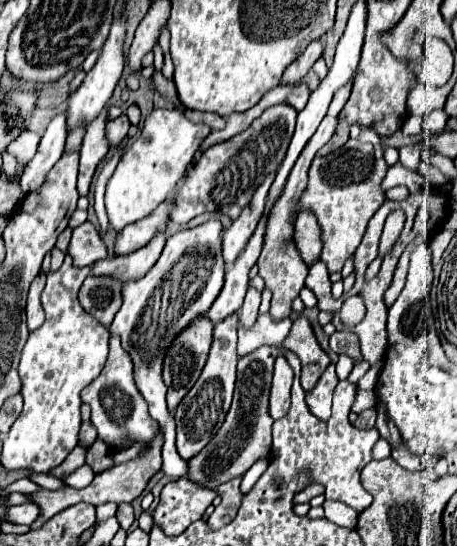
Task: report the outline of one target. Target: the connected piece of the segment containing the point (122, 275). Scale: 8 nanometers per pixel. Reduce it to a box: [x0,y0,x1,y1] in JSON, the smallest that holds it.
[91,233,167,283]

